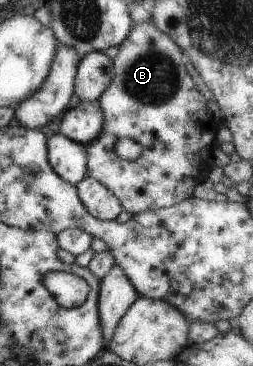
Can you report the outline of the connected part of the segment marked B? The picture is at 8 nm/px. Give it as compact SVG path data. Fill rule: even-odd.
M152 21L132 25L130 33L117 48L118 53L112 60L112 79L97 99L103 115L100 133L85 145L87 174L109 189L119 199L122 208L132 214L165 208L192 196L194 186L200 182L200 149L216 142L219 121L204 114L206 100L183 51L156 29ZM118 138L130 138L139 143L143 149L139 157L131 162L122 161L114 151Z

